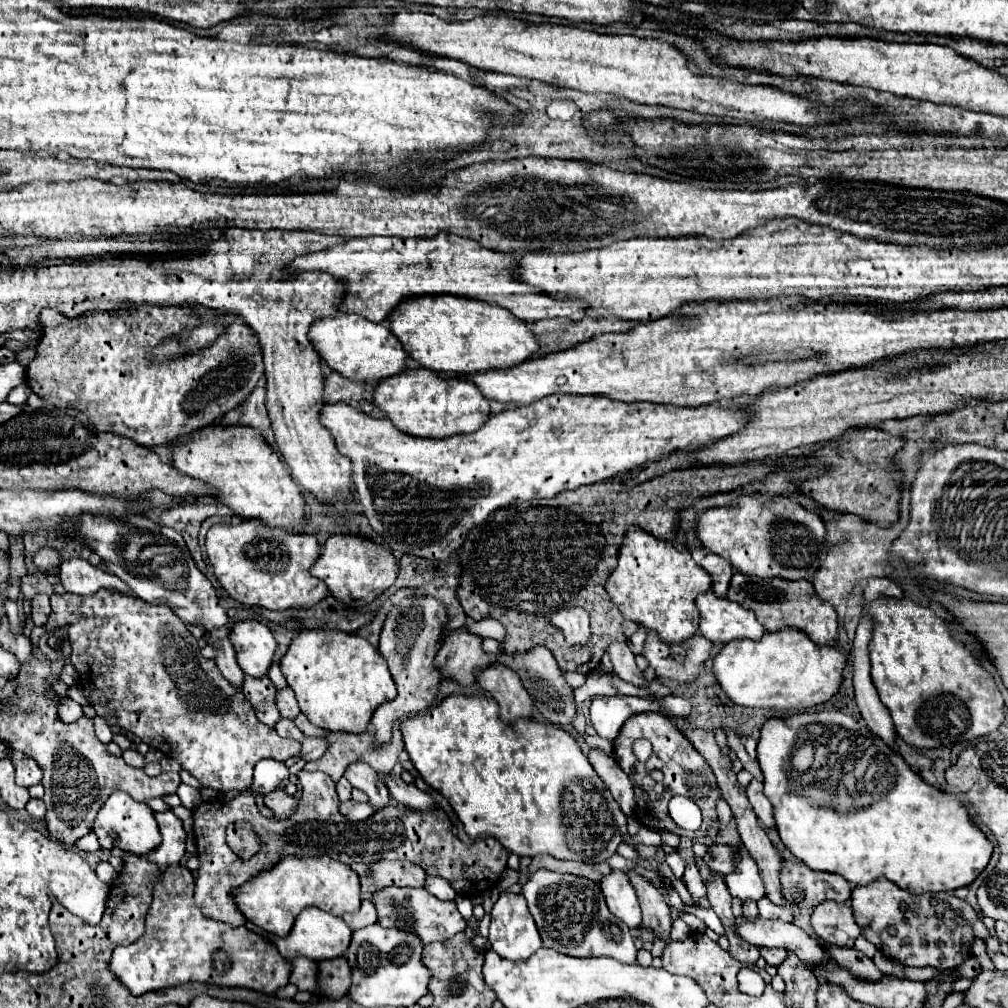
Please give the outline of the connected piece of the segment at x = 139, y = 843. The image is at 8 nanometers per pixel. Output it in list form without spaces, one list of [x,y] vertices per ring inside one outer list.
[[[114,791],[108,797],[108,801],[102,805],[102,809],[98,811],[96,821],[94,821],[94,833],[98,835],[98,841],[100,841],[102,849],[106,849],[106,851],[118,847],[122,851],[138,853],[138,855],[146,855],[148,851],[154,851],[162,841],[158,823],[154,819],[154,811],[146,803],[134,801],[124,791]]]

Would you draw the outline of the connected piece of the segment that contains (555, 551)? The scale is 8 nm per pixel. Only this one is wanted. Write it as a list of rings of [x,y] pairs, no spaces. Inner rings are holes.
[[[752,463],[752,465],[706,465],[706,467],[694,467],[694,469],[676,469],[672,473],[664,473],[656,479],[650,479],[646,483],[640,483],[636,487],[620,487],[616,481],[610,479],[608,483],[596,483],[588,487],[580,487],[576,491],[562,491],[552,499],[534,499],[534,501],[516,501],[510,503],[498,511],[494,511],[488,521],[480,527],[474,527],[464,545],[458,551],[458,563],[462,567],[460,585],[456,589],[456,595],[466,611],[468,617],[480,621],[486,617],[498,619],[508,635],[504,641],[504,651],[528,651],[534,645],[546,645],[562,671],[580,671],[580,673],[594,673],[600,665],[600,657],[610,645],[610,641],[630,641],[630,635],[638,631],[638,623],[626,621],[620,611],[614,607],[610,597],[606,595],[604,583],[610,577],[610,573],[616,569],[618,549],[624,539],[624,531],[628,525],[638,525],[640,529],[652,533],[660,539],[674,539],[676,535],[676,513],[680,507],[686,505],[686,501],[694,501],[698,497],[708,497],[714,493],[728,493],[734,489],[740,489],[752,481],[762,481],[770,473],[776,473],[776,463]],[[562,607],[584,607],[590,613],[590,619],[596,619],[596,641],[590,641],[590,645],[566,645],[562,631],[554,629],[548,621],[548,617],[562,609]]]

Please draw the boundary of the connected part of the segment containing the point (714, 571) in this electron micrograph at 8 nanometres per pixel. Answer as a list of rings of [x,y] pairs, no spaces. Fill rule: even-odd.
[[[708,553],[708,555],[700,561],[700,565],[702,565],[702,569],[706,569],[706,571],[710,573],[710,577],[712,577],[712,591],[714,591],[716,595],[724,597],[726,591],[728,591],[728,585],[730,585],[732,565],[730,565],[726,559],[722,559],[722,557],[714,555],[714,553]]]

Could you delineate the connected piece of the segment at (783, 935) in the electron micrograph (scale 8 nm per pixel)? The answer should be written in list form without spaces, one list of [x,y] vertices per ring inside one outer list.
[[[744,915],[734,919],[736,933],[754,947],[782,947],[798,955],[800,961],[808,965],[820,965],[828,961],[822,945],[806,931],[794,923],[784,923],[778,919],[746,919]]]

